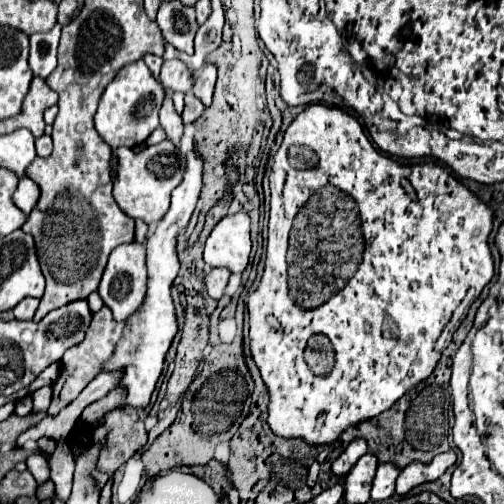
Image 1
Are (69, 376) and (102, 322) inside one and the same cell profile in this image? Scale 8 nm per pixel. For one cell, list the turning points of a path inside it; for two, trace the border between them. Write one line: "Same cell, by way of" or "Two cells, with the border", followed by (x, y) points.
Same cell, by way of (82, 349)

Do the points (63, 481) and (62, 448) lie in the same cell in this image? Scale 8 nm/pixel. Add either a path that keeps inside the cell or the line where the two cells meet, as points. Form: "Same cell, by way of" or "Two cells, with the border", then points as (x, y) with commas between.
Same cell, by way of (65, 465)

